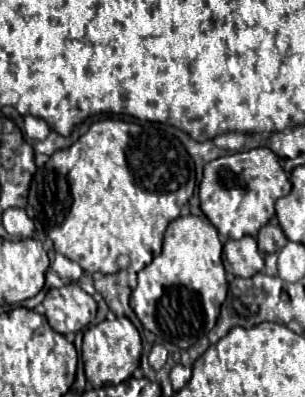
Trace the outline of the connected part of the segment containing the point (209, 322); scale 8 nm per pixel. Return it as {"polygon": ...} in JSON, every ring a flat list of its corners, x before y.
{"polygon":[[181,216,175,218,165,232,163,240,163,252,139,272,137,288,131,292,131,308,137,314,139,322,145,330,153,332,157,338,171,342,179,348,189,348,197,338,209,334,213,330,219,317,220,307,227,300,227,280,225,280,225,268,221,260,223,246,219,242,217,230,205,222,199,216]]}

